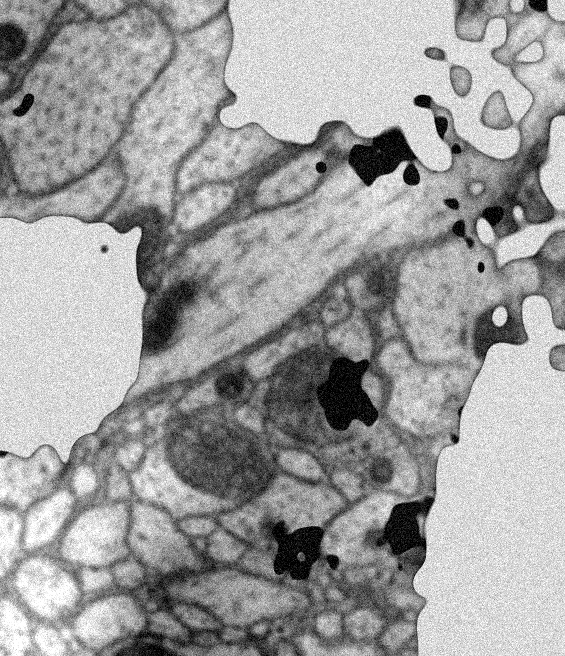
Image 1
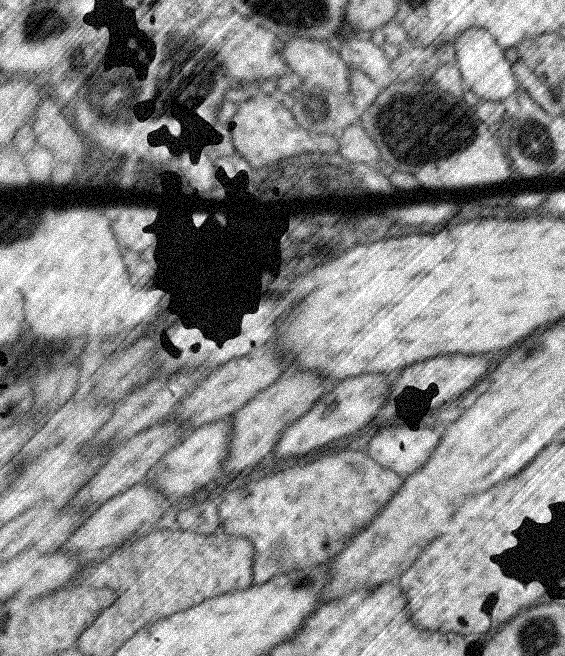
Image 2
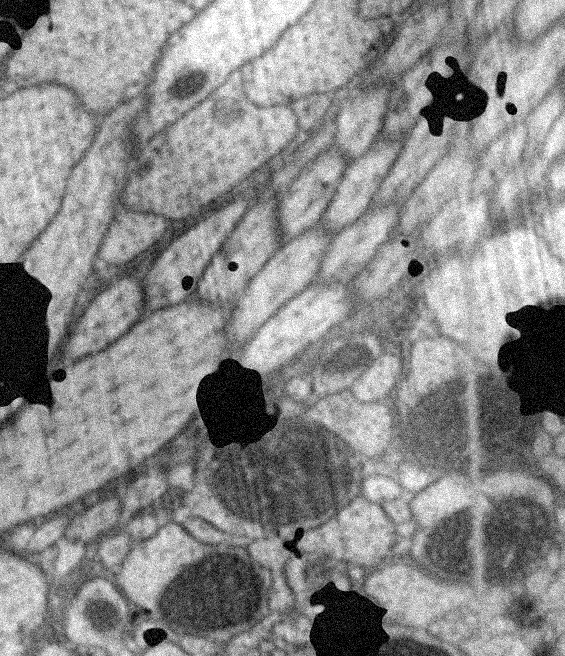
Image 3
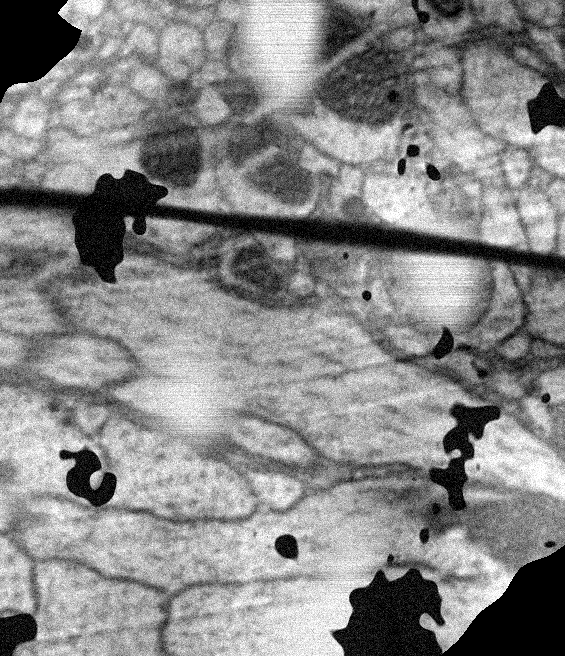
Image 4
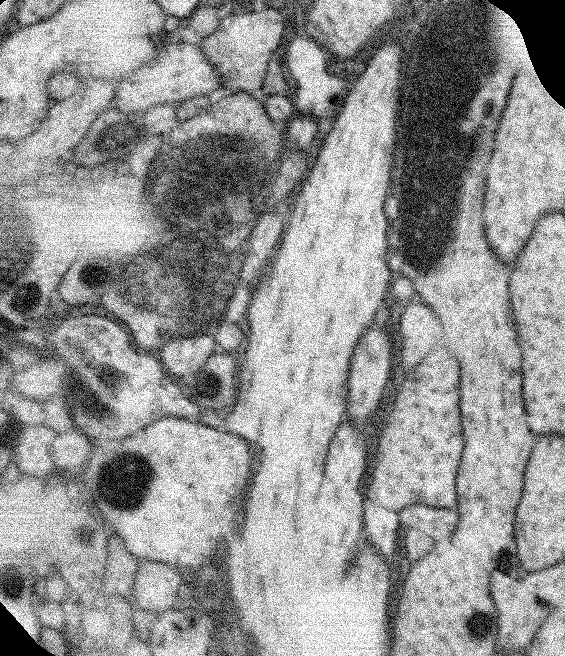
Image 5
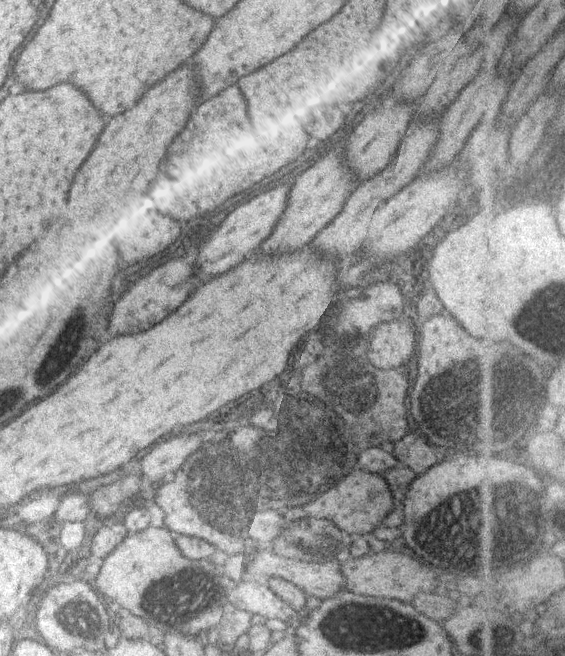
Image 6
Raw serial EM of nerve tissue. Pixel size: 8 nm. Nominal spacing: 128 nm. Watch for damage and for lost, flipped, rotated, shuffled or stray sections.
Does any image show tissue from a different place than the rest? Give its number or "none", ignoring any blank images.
none

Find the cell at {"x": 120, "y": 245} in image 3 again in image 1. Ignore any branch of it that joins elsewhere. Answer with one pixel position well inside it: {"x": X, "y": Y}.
{"x": 198, "y": 208}

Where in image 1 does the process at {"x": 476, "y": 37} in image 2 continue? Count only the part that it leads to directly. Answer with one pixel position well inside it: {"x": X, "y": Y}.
{"x": 102, "y": 624}

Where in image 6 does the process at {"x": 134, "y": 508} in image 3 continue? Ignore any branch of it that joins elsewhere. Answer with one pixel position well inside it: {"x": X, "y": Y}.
{"x": 168, "y": 457}

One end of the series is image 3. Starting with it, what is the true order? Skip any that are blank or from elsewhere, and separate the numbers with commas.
3, 2, 6, 4, 5, 1

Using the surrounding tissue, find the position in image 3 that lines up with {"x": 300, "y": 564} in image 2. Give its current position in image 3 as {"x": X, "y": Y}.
{"x": 203, "y": 94}

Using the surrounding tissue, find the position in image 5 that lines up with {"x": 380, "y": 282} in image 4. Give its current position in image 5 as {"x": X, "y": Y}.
{"x": 222, "y": 243}

